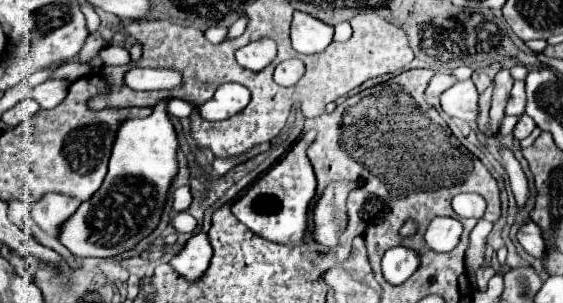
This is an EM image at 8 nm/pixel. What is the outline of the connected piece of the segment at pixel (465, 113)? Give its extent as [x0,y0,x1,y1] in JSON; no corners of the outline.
[440,79,478,121]

